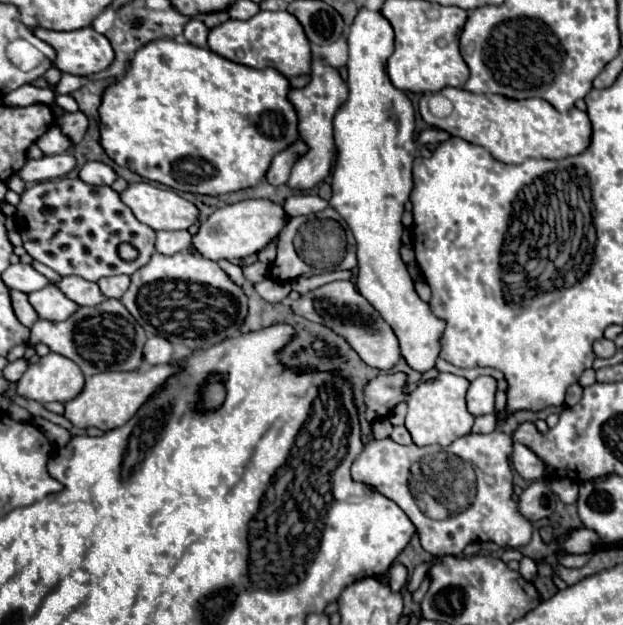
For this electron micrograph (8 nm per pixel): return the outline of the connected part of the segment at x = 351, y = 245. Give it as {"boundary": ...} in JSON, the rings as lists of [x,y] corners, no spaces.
{"boundary":[[[345,227],[345,233],[347,233],[347,255],[343,259],[343,263],[339,265],[339,269],[353,269],[357,265],[357,257],[355,257],[355,241],[351,237],[351,231]]]}

